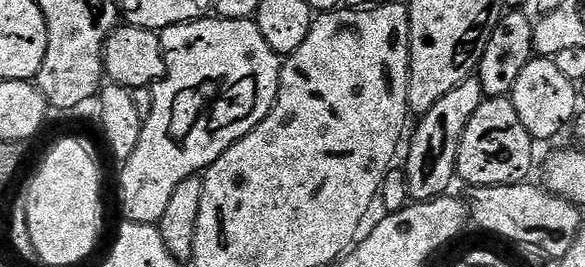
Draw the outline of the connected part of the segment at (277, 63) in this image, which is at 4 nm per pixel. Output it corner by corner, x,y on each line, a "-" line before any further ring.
205,17
195,19
193,23
179,23
173,27
168,27
159,32
159,36
160,44
164,50
164,78
151,88
153,108
150,110
150,117
144,121
144,126
140,129
140,136
134,140
133,147
136,148
129,153
128,160
125,161
124,168
120,171
120,203
124,206
123,218
129,223
159,224
162,213
166,213
174,189
178,189
178,185
182,185
182,181
207,171
211,163
218,161
218,157
222,157
222,153
226,153
226,149
230,149
230,145
234,145
242,137
250,134
267,117
272,106
276,104
278,89
280,88
281,56
277,55
274,49
270,49
270,45
266,45
266,37
262,37
258,25
252,19

